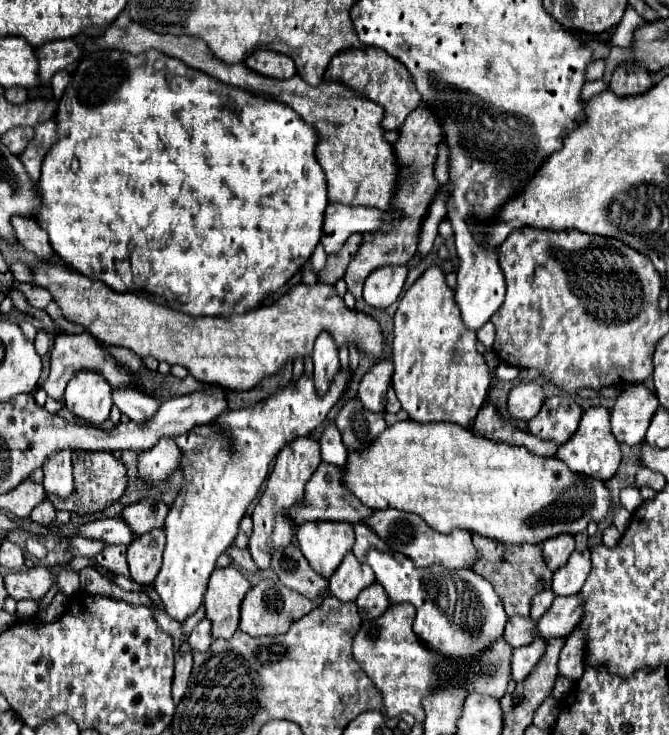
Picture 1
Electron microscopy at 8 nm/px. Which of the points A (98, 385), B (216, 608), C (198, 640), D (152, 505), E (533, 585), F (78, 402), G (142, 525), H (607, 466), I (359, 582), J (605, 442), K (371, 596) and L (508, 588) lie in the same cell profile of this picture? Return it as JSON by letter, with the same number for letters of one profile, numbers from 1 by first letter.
{"A":1,"B":2,"C":3,"D":4,"E":5,"F":1,"G":4,"H":6,"I":7,"J":6,"K":8,"L":5}

